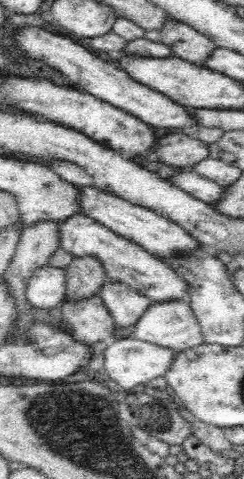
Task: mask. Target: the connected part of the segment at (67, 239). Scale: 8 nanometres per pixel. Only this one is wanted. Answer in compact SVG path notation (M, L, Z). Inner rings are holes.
M77 212L60 221L59 232L60 247L63 250L75 257L94 256L101 261L106 274L105 281L122 282L139 294L144 294L152 303L181 300L188 296L187 281L183 281L173 269L169 269L169 265L163 259L152 255L83 213Z

